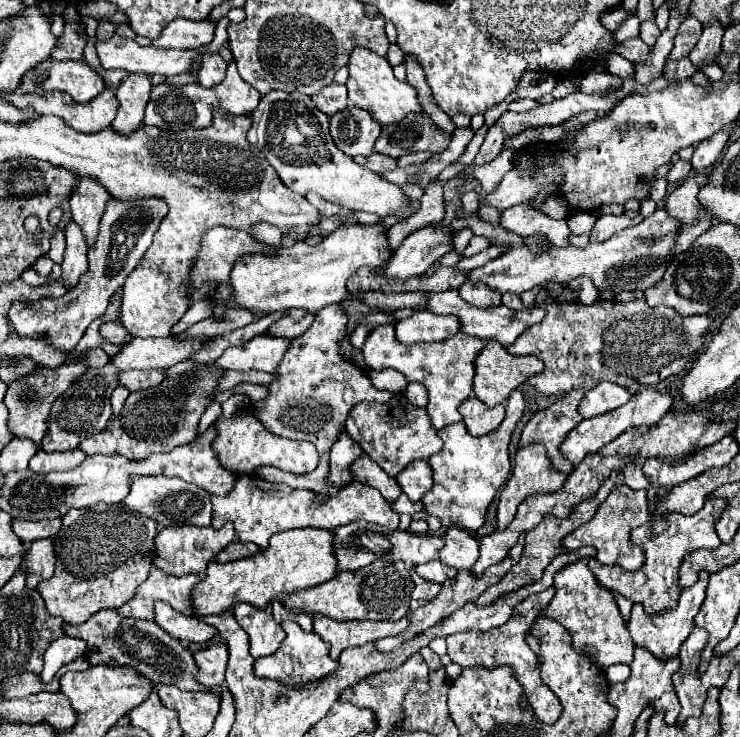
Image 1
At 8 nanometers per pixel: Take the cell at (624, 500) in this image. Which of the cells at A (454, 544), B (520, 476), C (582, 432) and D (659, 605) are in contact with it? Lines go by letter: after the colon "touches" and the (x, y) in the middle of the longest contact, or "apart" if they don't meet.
A: apart
B: apart
C: apart
D: touches (633, 544)

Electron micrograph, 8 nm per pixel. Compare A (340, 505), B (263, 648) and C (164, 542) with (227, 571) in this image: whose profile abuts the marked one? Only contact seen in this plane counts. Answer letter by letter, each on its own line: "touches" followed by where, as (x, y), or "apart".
A: touches (295, 528)
B: touches (251, 604)
C: touches (207, 565)

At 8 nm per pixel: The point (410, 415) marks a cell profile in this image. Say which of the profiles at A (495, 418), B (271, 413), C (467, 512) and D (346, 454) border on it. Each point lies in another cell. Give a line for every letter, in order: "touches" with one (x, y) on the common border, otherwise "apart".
A: apart
B: touches (363, 401)
C: touches (442, 446)
D: touches (355, 440)

